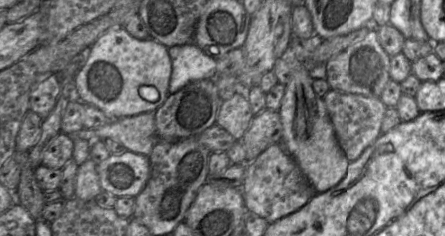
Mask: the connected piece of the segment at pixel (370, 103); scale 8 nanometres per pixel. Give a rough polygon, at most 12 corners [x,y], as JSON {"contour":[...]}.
{"contour":[[330,89],[323,97],[352,162],[381,134],[379,97]]}

